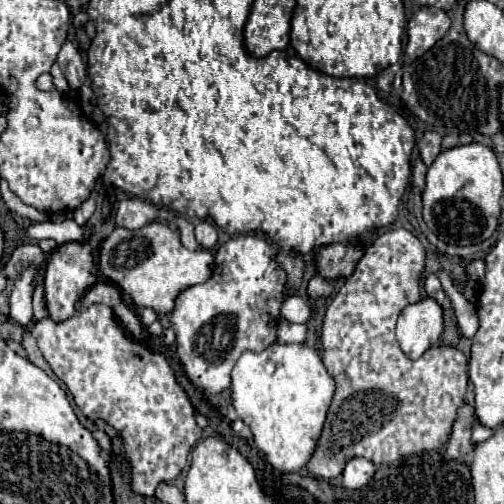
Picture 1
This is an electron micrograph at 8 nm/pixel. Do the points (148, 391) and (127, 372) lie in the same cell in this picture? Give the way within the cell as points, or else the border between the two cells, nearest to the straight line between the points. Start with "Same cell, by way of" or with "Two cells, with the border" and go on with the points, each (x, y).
Same cell, by way of (130, 393)

